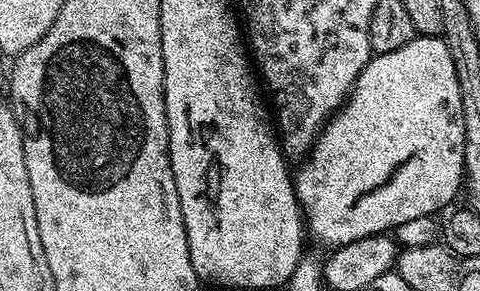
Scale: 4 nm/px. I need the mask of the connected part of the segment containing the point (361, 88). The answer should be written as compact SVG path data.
M417 36L410 40L410 44L406 44L402 48L394 48L394 52L386 52L385 54L373 53L372 58L366 64L366 68L362 68L362 72L358 76L355 86L352 88L352 93L348 95L348 101L336 111L335 114L329 118L327 124L321 130L319 136L316 137L316 142L312 149L308 151L306 157L299 163L300 166L295 167L294 181L296 183L296 199L300 201L300 209L304 212L304 221L306 223L306 230L309 235L316 237L315 241L325 248L335 248L338 246L345 246L354 240L362 240L371 234L386 234L394 232L398 227L408 220L415 220L419 217L433 217L437 212L435 210L447 211L453 205L452 201L456 198L456 193L461 193L464 185L464 121L462 120L462 92L458 88L458 75L454 72L454 56L450 56L450 48L446 48L443 37L426 38Z

